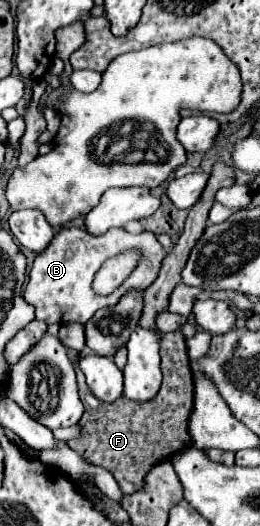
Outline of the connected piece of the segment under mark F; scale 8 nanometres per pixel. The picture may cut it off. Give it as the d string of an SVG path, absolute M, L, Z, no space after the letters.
M181 331L159 333L161 335L161 371L163 383L155 399L149 403L135 403L131 399L119 397L113 403L95 399L85 383L85 375L77 371L79 395L85 405L85 413L79 419L81 435L69 439L67 445L83 455L89 463L109 469L119 483L123 493L135 493L143 487L145 473L167 455L175 455L191 445L187 433L187 419L193 407L193 373L185 349L185 337Z

